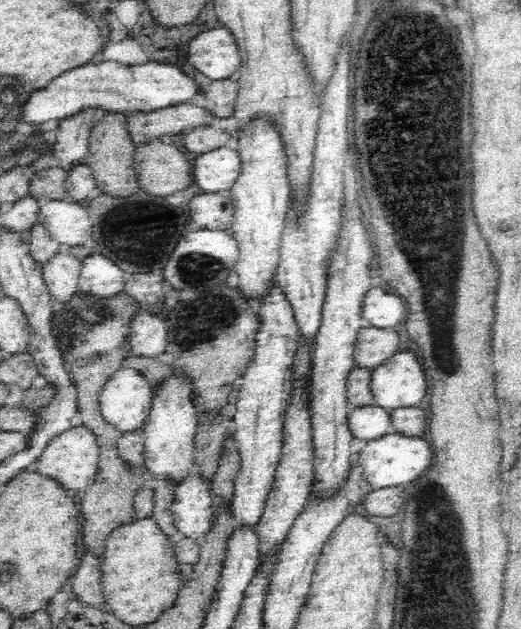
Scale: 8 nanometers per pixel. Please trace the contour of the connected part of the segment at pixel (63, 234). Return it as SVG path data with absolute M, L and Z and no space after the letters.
M64 199L42 201L38 211L38 221L48 230L51 239L60 243L64 248L82 245L92 235L92 220L87 208L78 204L78 202L68 203Z

